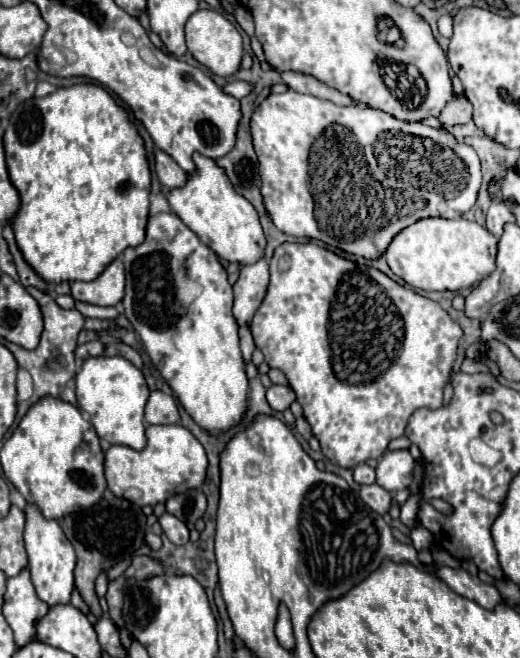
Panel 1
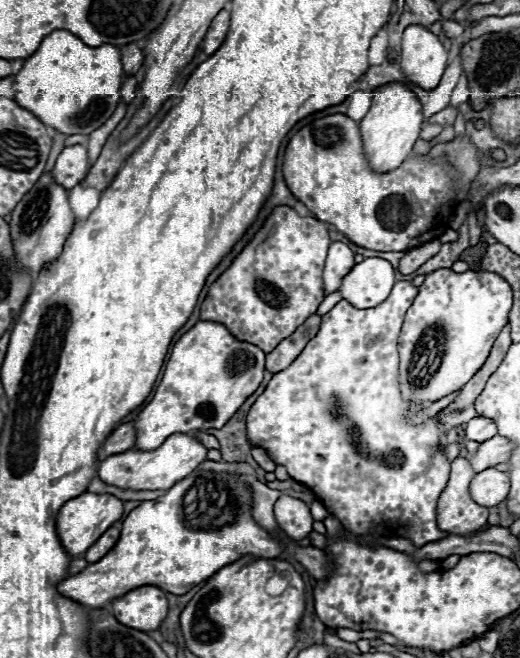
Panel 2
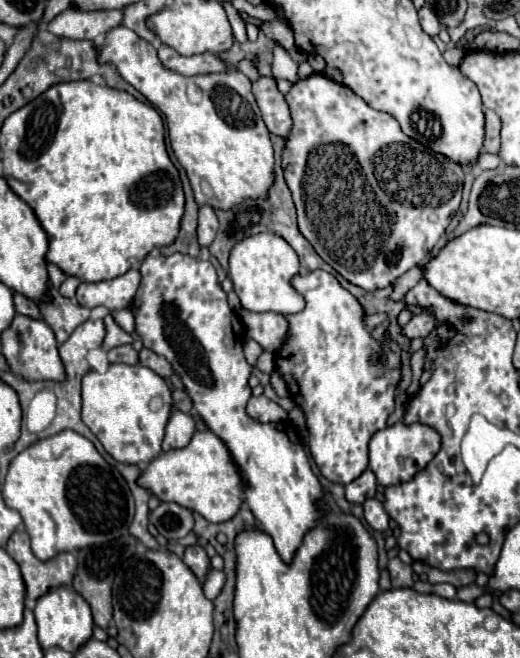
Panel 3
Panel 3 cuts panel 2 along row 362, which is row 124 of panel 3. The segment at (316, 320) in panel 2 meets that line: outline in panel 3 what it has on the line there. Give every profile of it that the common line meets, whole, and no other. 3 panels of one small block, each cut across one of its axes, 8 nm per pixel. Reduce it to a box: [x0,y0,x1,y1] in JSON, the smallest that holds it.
[252,78,292,138]

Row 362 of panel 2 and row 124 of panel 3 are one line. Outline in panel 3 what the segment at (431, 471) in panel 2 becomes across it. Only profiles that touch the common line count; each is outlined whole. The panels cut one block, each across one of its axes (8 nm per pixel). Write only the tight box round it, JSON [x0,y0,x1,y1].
[282,74,464,290]

